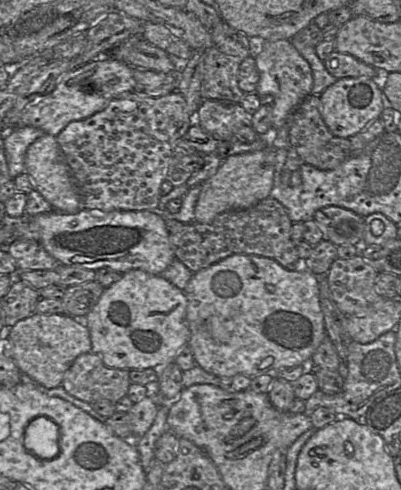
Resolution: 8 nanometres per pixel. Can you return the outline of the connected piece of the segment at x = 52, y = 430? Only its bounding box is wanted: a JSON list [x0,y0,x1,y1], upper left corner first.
[25,416,59,459]

